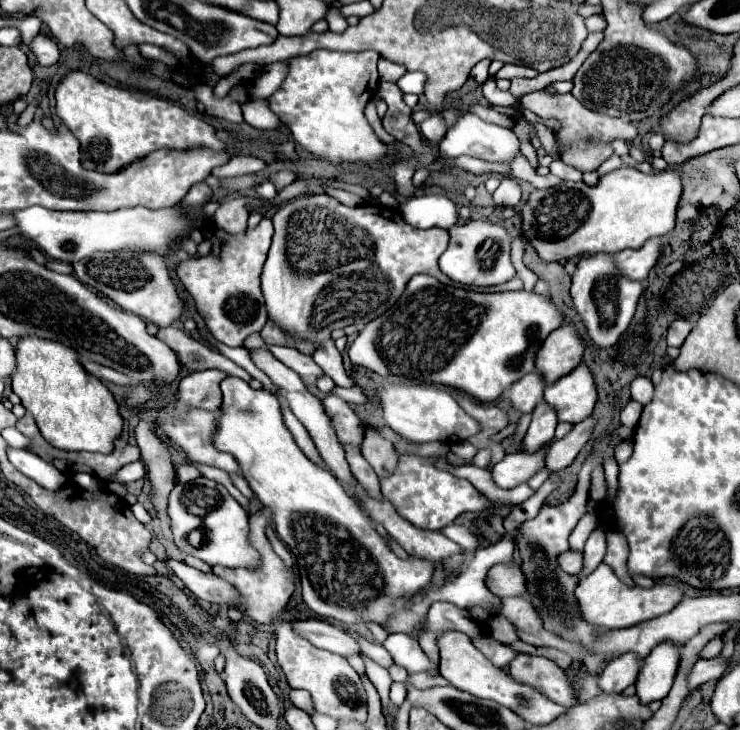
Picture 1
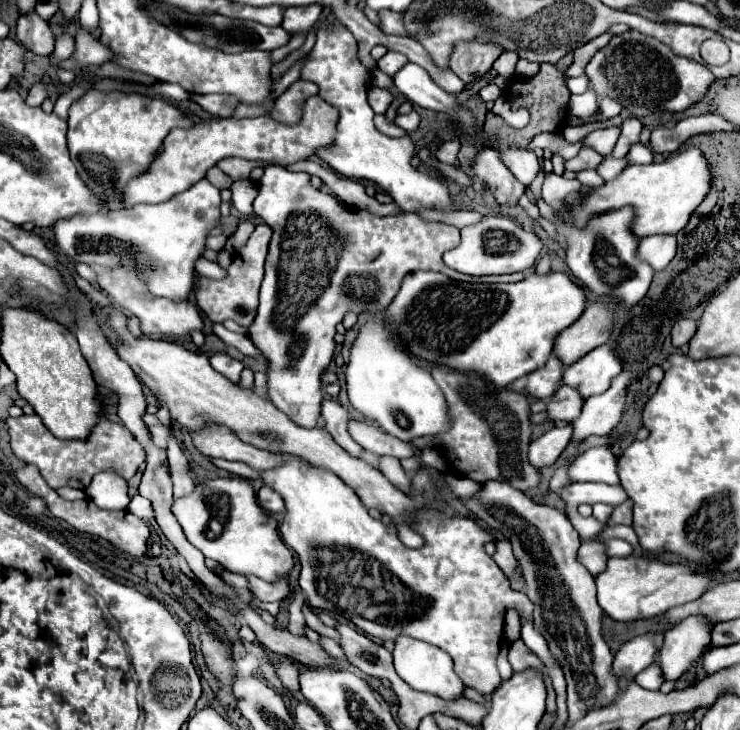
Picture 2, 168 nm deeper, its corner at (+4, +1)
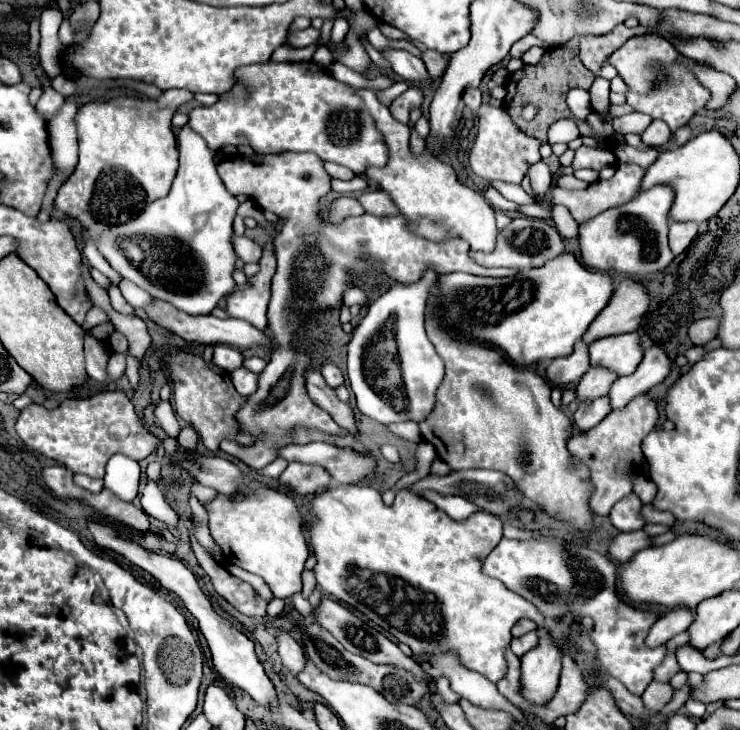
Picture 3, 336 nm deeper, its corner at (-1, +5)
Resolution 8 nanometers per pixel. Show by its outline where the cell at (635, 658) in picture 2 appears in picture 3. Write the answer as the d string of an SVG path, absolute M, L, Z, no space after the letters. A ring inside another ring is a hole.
M676 607L672 611L668 611L664 617L660 617L652 625L652 629L646 637L646 645L648 647L658 647L658 645L666 643L668 639L686 631L692 625L692 621L694 621L694 611L688 609L688 607Z

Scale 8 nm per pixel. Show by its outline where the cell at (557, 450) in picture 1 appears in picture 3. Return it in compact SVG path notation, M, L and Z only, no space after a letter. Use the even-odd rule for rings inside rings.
M658 345L650 347L644 353L644 359L638 365L638 369L632 375L620 377L620 381L616 381L616 385L612 385L612 389L608 393L608 397L612 401L612 409L622 409L636 395L662 383L670 375L670 369L672 369L672 361L668 359L666 351L660 349Z

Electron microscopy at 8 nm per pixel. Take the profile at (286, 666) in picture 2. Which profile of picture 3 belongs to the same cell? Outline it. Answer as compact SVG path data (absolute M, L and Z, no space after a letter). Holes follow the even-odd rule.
M280 631L276 639L278 639L278 653L280 653L284 667L290 673L298 675L304 669L304 649L302 649L302 645L292 637L290 631Z

